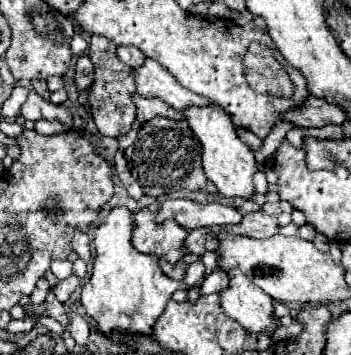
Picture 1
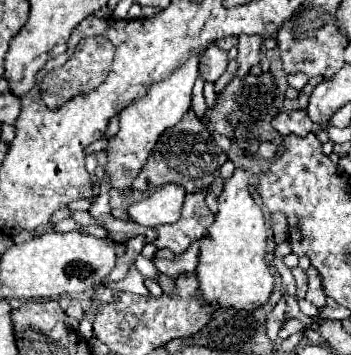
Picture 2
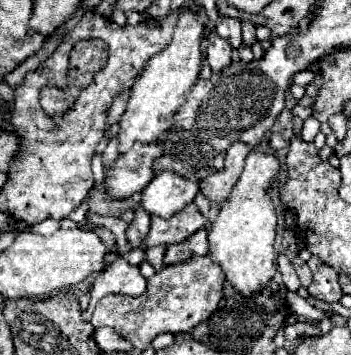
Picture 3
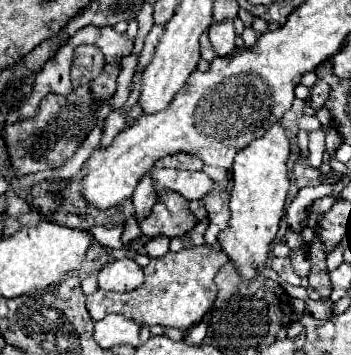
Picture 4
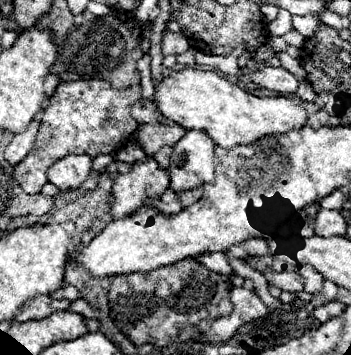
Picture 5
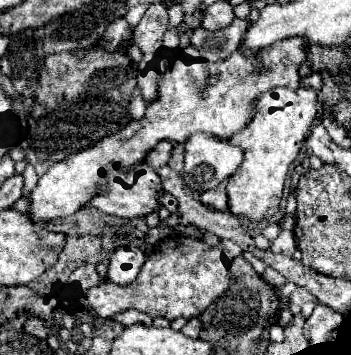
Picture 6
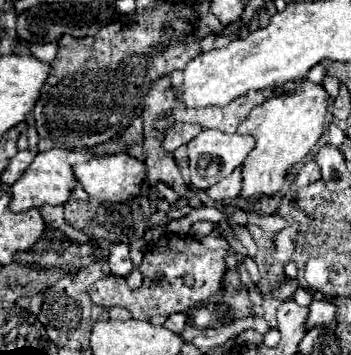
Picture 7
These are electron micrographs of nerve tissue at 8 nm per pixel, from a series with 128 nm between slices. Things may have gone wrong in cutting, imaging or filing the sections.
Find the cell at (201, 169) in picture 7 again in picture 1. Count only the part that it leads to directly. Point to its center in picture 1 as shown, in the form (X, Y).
(188, 214)

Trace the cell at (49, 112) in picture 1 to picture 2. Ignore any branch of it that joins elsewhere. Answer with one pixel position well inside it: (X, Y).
(329, 96)

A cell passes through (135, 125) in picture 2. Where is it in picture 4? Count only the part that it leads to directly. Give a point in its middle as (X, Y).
(178, 55)

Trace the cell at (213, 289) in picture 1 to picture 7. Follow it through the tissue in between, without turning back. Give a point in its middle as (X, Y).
(118, 262)

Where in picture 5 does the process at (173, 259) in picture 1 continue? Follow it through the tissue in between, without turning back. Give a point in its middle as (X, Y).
(143, 179)

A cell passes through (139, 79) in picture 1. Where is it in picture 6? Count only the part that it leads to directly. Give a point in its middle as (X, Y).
(220, 15)

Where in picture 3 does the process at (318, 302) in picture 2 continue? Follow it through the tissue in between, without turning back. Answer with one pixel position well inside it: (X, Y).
(325, 287)

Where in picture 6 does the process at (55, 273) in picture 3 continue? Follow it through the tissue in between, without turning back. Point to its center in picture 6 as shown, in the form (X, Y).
(5, 250)

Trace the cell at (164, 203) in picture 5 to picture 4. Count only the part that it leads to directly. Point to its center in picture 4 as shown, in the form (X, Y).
(144, 197)

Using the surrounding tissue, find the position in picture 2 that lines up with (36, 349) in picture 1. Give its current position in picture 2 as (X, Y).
(314, 349)

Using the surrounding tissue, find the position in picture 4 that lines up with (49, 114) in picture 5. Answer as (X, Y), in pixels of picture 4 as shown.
(159, 317)

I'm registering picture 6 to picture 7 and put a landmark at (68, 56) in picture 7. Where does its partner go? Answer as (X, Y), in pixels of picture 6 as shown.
(57, 67)

